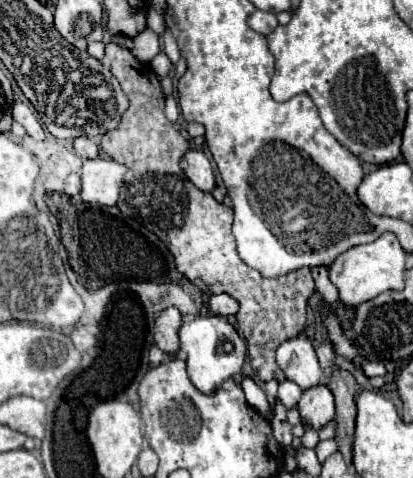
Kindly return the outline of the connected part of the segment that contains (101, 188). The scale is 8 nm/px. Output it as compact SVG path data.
M95 158L83 162L81 198L87 204L115 206L127 168L111 158Z

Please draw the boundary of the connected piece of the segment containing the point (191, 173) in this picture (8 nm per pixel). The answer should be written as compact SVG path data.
M189 150L183 160L181 160L181 168L187 174L187 178L203 192L213 192L215 188L215 174L211 168L209 158L203 152L197 150Z

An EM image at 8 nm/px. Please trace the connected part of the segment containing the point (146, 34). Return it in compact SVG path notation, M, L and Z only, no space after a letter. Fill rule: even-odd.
M145 28L139 36L133 38L133 56L141 62L151 62L159 52L159 36L155 32L151 32L151 28Z

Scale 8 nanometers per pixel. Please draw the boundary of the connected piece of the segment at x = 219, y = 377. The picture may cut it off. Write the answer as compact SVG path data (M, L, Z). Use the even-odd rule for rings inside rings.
M207 314L207 316L197 316L191 322L183 322L179 328L179 338L181 338L181 350L187 354L189 378L197 386L197 390L211 394L223 380L241 374L247 356L247 346L225 316Z

